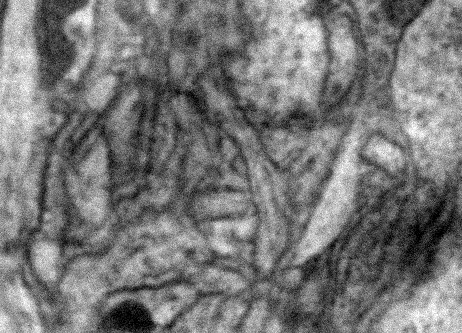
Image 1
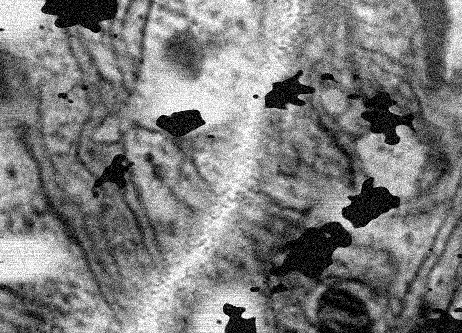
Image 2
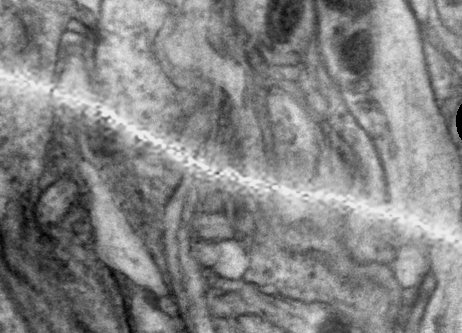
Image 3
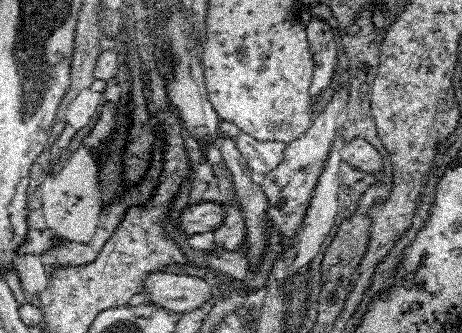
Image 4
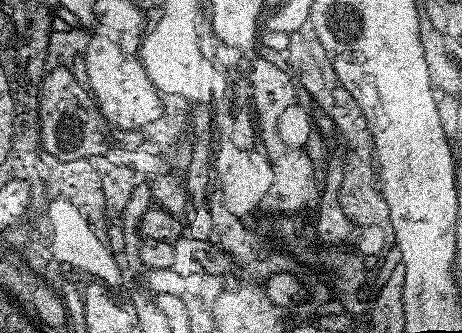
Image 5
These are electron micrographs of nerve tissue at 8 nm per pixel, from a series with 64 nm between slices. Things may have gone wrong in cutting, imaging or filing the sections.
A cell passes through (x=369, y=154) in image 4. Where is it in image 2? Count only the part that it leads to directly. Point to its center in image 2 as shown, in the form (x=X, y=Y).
(x=202, y=59)

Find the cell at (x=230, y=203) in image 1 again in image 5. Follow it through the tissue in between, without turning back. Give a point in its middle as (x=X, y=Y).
(x=157, y=224)

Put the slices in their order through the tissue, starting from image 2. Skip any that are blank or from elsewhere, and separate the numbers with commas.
2, 4, 1, 3, 5

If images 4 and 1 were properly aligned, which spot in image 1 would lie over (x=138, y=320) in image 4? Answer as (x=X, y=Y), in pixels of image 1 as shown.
(x=144, y=302)

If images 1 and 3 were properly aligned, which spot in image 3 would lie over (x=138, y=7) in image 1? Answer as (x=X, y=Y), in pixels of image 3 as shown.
(x=275, y=16)

